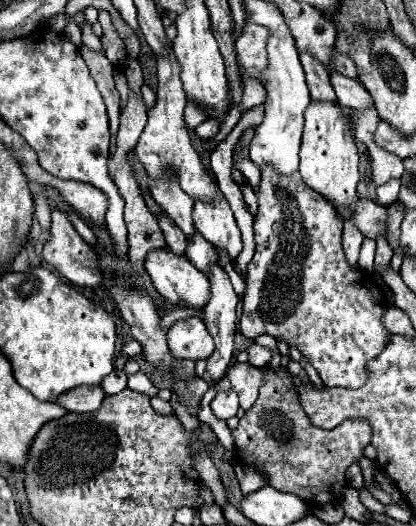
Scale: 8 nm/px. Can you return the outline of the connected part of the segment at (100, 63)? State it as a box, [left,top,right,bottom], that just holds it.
[79,44,119,134]

